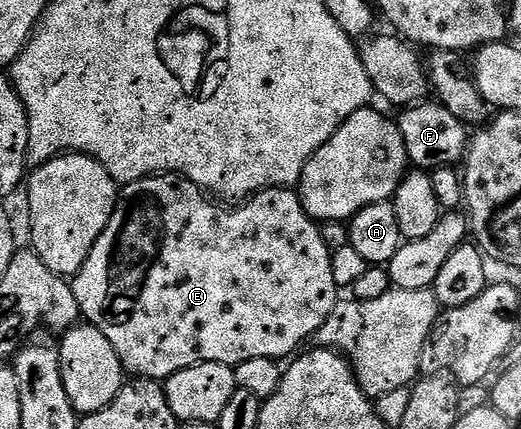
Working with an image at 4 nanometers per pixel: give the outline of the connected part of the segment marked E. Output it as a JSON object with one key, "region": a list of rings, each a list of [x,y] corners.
{"region":[[[162,173],[155,177],[132,181],[120,190],[117,206],[103,235],[99,235],[95,247],[91,247],[87,263],[83,263],[77,276],[72,278],[71,284],[75,291],[75,299],[81,308],[82,318],[99,331],[103,331],[103,335],[107,335],[107,343],[115,347],[115,355],[119,355],[122,370],[126,374],[137,379],[164,382],[171,375],[199,363],[223,363],[234,366],[243,363],[243,359],[289,359],[302,348],[300,345],[308,337],[309,340],[316,338],[317,332],[321,330],[323,323],[327,323],[331,311],[337,305],[339,290],[335,283],[335,275],[331,275],[333,254],[327,243],[323,243],[321,225],[310,217],[300,196],[292,188],[263,189],[260,193],[254,193],[244,203],[238,204],[241,206],[230,213],[220,209],[216,204],[220,205],[216,200],[210,199],[205,190],[188,181],[186,177],[177,176],[176,173]]]}

